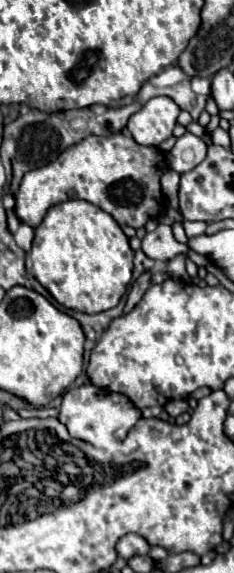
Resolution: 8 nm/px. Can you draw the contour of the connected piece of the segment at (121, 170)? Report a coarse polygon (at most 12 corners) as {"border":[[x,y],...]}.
{"border":[[90,135],[24,175],[16,215],[38,227],[82,199],[138,229],[164,211],[156,147]]}

